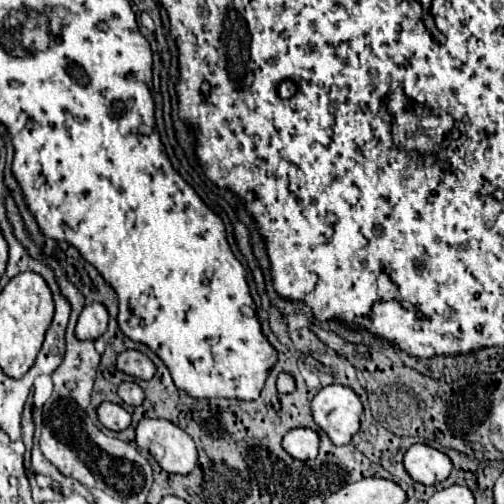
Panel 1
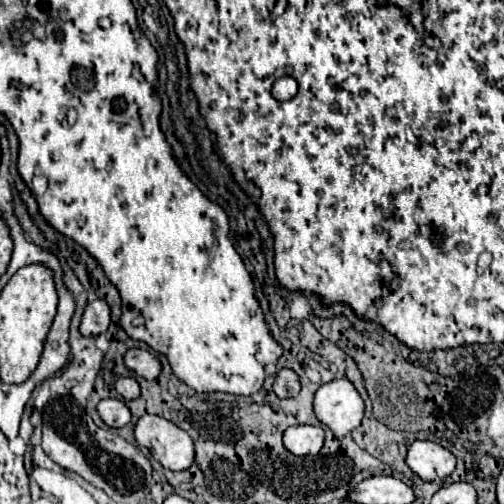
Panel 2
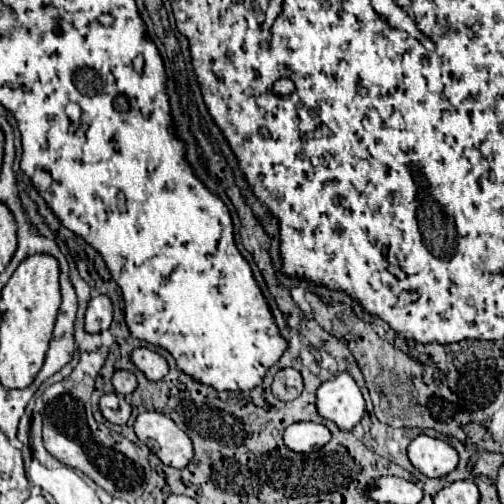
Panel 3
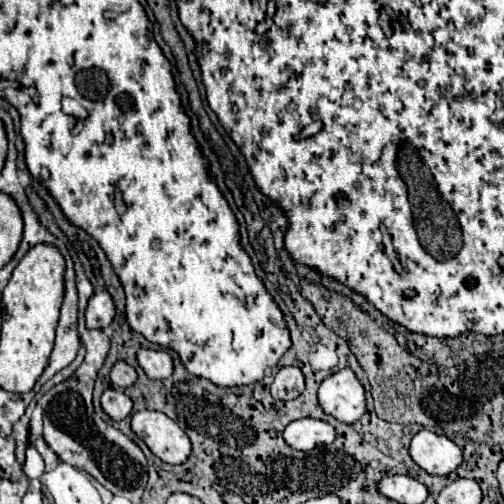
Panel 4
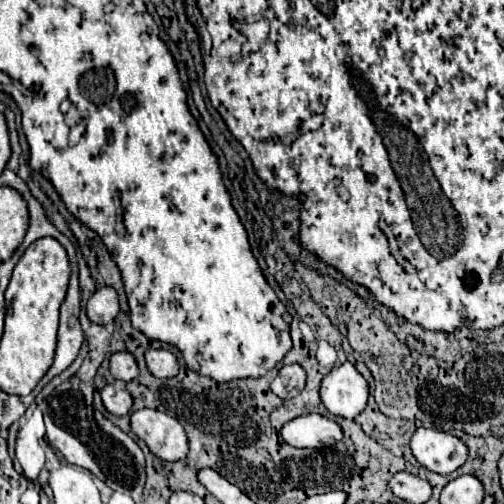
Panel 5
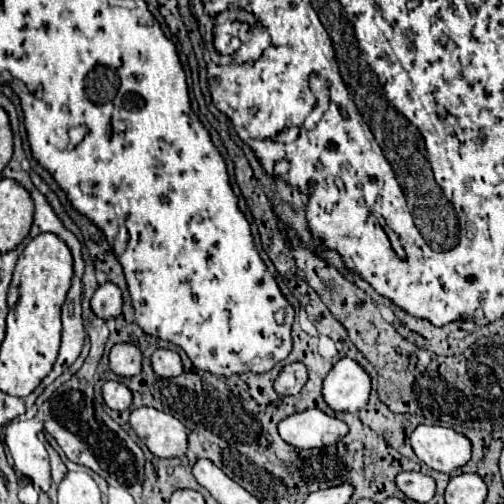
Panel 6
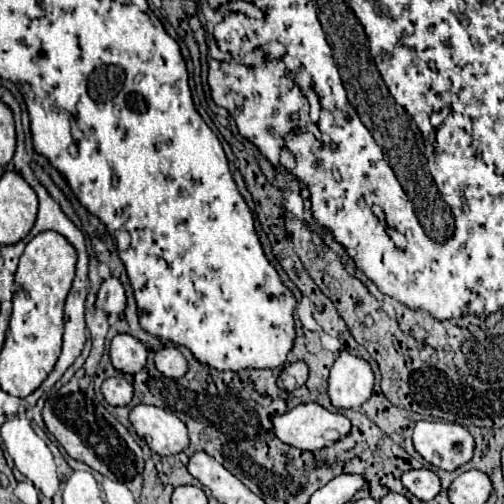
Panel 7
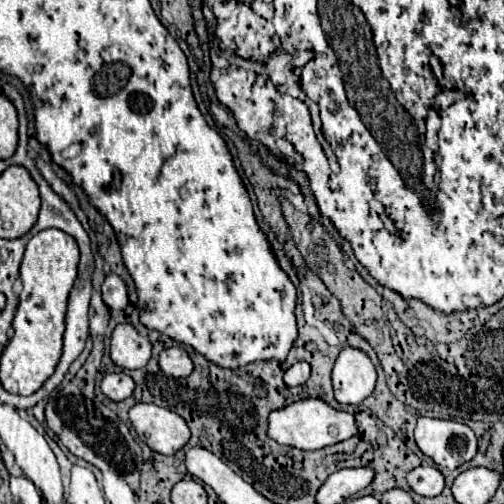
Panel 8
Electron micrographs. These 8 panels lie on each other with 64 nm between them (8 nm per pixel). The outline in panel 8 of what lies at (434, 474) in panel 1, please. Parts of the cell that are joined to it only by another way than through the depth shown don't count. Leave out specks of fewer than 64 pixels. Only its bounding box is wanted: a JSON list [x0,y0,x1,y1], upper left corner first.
[414,416,478,470]

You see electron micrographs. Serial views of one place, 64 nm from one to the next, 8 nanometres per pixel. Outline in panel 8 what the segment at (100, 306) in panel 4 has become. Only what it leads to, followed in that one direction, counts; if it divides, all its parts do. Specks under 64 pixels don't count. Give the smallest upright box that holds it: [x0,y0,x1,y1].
[102,274,128,310]

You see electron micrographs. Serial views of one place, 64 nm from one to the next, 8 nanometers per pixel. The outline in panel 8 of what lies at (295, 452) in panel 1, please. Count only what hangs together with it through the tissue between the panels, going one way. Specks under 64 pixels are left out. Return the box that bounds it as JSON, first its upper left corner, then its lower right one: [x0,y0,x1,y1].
[266,398,358,450]

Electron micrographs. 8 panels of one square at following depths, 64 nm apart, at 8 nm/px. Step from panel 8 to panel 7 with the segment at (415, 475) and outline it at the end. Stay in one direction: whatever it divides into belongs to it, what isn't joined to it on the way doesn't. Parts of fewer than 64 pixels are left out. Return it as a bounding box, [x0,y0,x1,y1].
[402,468,440,500]

